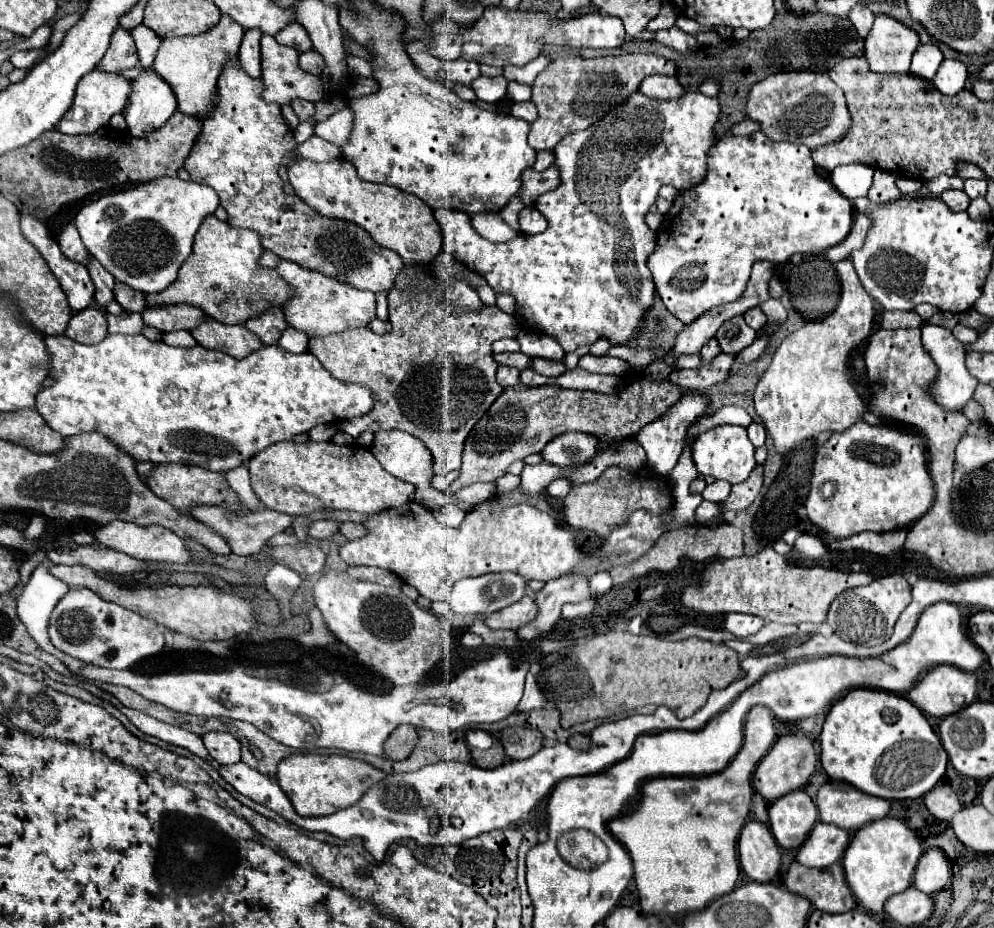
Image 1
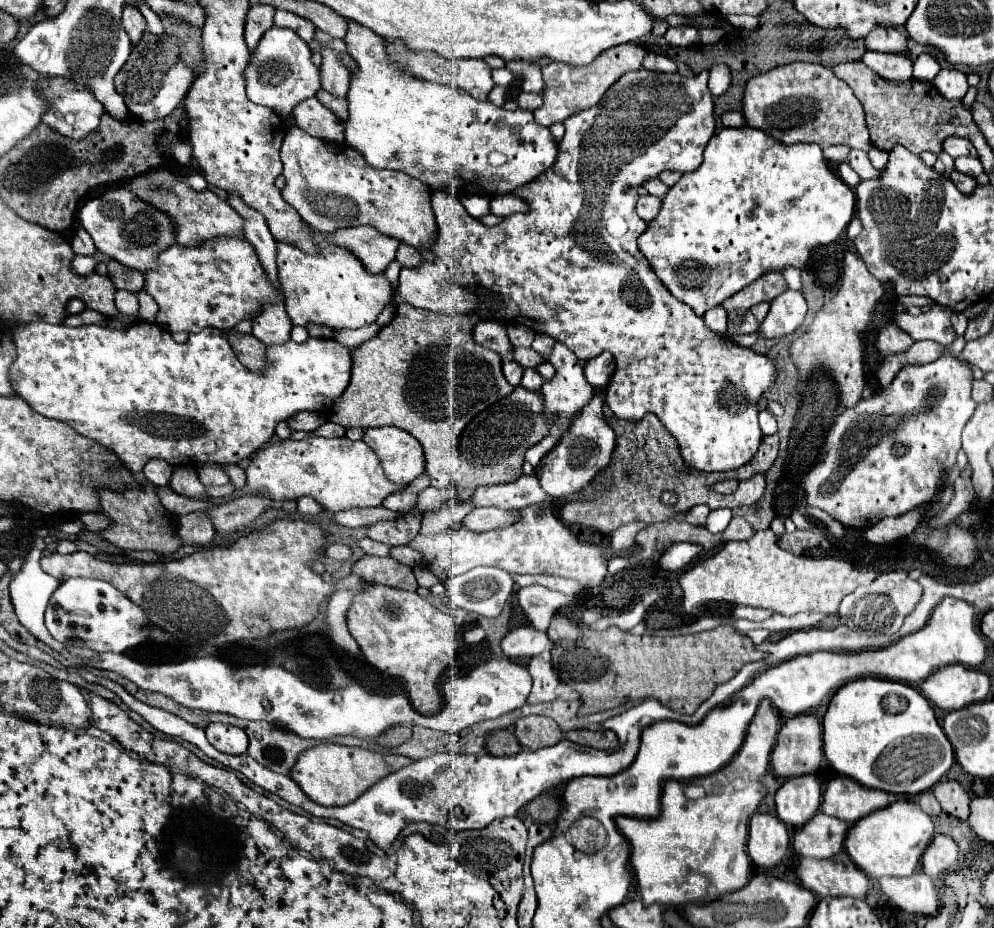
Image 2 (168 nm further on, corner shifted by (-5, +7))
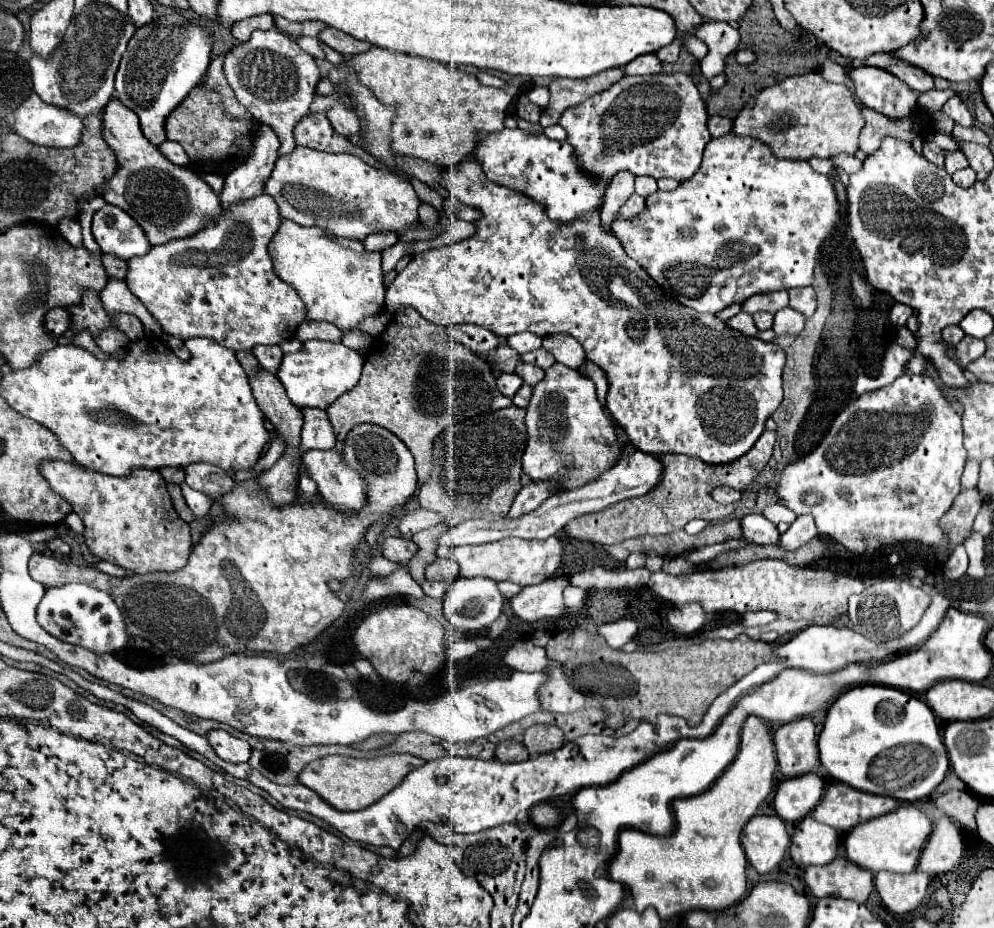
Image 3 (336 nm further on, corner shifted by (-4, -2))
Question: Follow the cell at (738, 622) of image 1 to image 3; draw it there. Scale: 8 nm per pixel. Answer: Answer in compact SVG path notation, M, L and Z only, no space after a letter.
M756 611L756 613L746 613L744 615L744 625L746 627L766 627L768 623L772 623L778 615L772 611Z

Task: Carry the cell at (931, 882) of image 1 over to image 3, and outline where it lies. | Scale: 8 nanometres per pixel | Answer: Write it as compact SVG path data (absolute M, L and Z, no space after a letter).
M942 815L934 823L932 837L928 837L918 869L928 875L948 873L956 869L962 857L962 849L964 849L964 843L962 843L960 827Z

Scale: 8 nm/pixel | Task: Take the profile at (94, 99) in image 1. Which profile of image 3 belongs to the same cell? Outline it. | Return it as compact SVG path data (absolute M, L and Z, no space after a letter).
M32 93L32 95L14 111L14 117L16 117L14 131L20 133L24 139L36 143L36 145L70 149L70 147L74 147L74 145L78 145L78 143L82 141L84 119L78 117L76 113L72 113L70 109L64 109L64 107L56 107L56 105L44 103L36 93Z

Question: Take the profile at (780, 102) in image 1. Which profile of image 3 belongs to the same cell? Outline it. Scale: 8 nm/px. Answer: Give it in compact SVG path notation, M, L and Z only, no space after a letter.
M808 73L786 77L784 81L762 89L738 113L732 131L736 135L760 139L770 145L780 159L830 159L840 153L854 155L858 151L862 127L864 119L848 89L824 81L820 73Z

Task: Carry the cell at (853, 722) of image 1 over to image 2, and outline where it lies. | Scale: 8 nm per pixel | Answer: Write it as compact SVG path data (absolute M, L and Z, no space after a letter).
M877 678L853 680L837 690L823 718L823 750L829 764L839 774L853 778L867 788L911 796L935 786L953 764L953 746L939 726L927 698L909 684Z

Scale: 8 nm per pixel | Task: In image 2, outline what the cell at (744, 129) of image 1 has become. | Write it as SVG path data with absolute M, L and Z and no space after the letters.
M725 112L725 114L721 116L721 124L723 124L723 126L739 128L739 126L743 126L743 124L745 124L745 118L743 118L743 114L741 114L741 112Z

